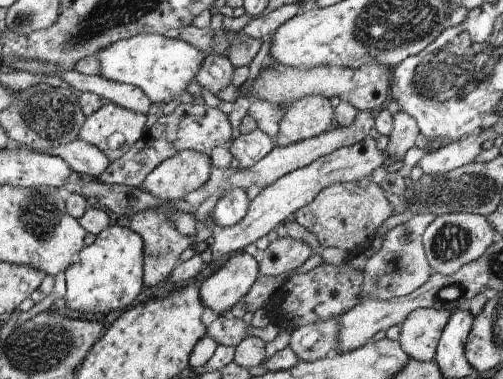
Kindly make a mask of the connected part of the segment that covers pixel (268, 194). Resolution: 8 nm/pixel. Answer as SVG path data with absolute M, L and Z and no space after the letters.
M367 137L353 146L338 148L335 152L314 160L312 164L278 178L249 202L248 212L238 224L226 226L226 228L216 225L212 229L212 239L203 249L206 263L215 263L222 256L240 252L248 245L256 244L259 239L267 237L268 233L276 230L280 224L289 222L294 212L310 204L318 196L318 192L322 191L322 188L336 182L359 182L366 176L372 175L372 172L380 166L384 167L384 162L388 162L388 160L390 160L390 156L386 154L386 150L378 149L376 140Z

